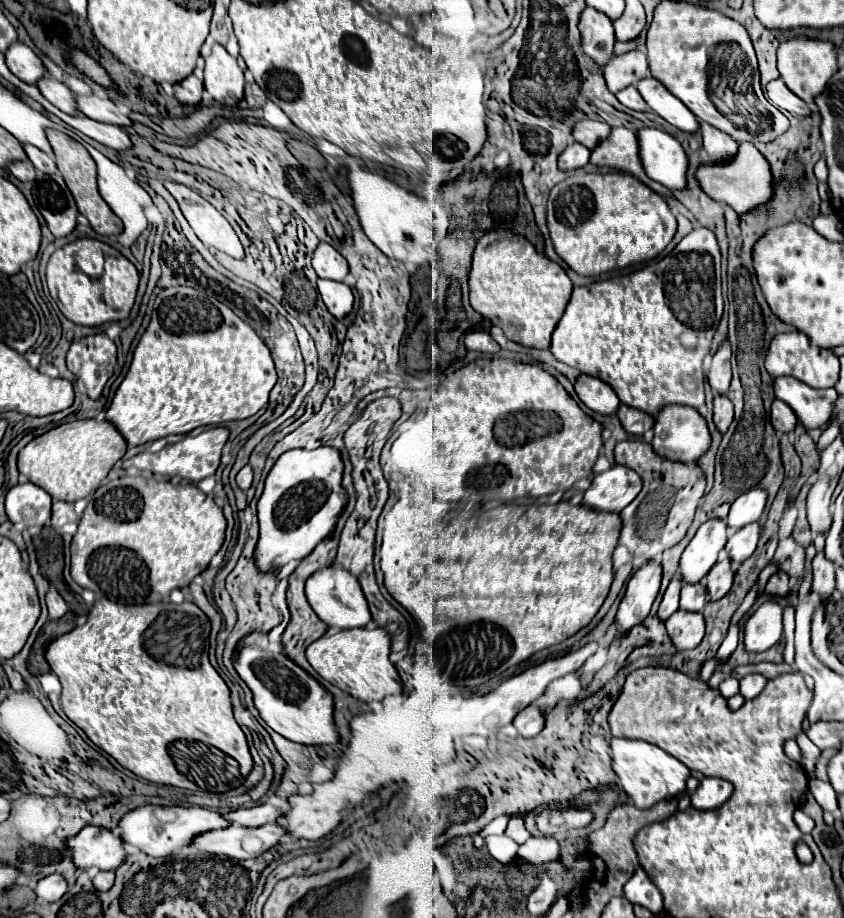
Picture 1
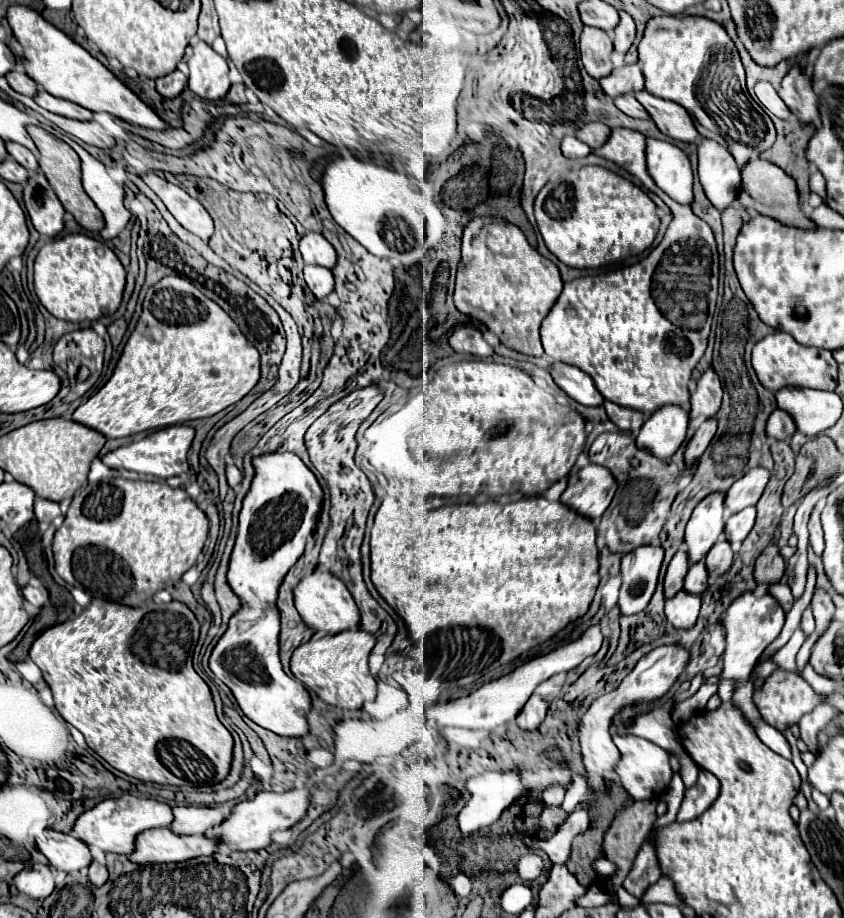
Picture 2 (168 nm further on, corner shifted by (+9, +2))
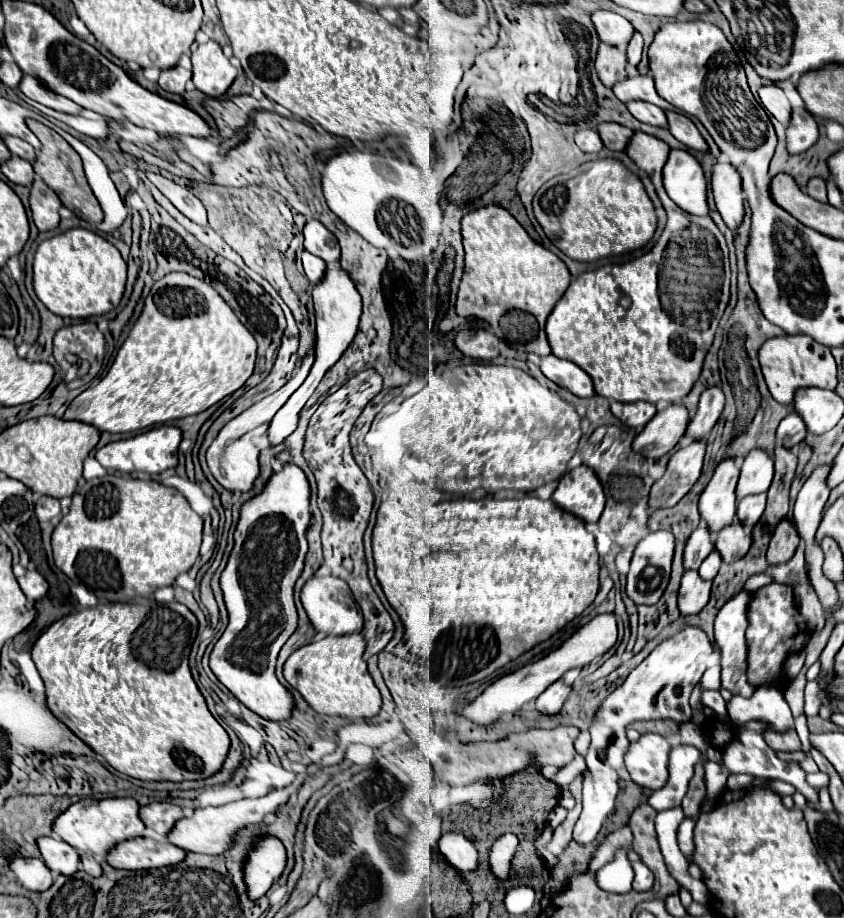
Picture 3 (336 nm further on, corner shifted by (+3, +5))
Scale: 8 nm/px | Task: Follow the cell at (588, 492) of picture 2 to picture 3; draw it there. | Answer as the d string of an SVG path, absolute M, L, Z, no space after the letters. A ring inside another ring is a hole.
M585 465L567 471L561 477L559 487L551 499L585 523L595 523L605 507L601 481L597 479L597 475L593 475L593 469Z

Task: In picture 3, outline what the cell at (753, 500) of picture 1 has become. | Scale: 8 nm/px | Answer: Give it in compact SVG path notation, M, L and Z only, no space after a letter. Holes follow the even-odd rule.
M753 449L743 461L741 477L737 483L737 499L743 499L745 495L757 495L765 493L773 481L773 459L761 451Z

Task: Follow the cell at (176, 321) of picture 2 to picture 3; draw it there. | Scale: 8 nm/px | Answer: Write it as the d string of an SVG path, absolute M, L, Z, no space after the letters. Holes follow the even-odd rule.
M169 273L159 279L145 299L145 307L119 349L109 373L91 389L85 389L65 411L65 419L89 423L107 433L129 433L165 421L197 415L223 397L235 393L253 375L257 343L217 291L187 273Z

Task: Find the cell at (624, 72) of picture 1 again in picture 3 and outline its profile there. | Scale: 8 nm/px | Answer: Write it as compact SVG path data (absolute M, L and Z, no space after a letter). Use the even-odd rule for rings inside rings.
M647 73L647 75L637 75L637 77L627 77L623 79L621 83L615 83L613 87L613 93L617 95L617 99L621 99L623 103L627 101L647 101L647 103L653 103L661 109L669 109L671 105L661 99L655 91L655 85L653 85L653 77Z

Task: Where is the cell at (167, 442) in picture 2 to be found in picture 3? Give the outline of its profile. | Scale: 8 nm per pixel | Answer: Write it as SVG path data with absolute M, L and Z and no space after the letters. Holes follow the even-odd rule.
M161 425L161 427L149 429L145 433L139 433L139 435L131 437L131 439L107 443L105 447L101 447L95 453L95 457L105 469L117 469L117 471L125 471L125 473L141 471L141 473L157 475L157 473L163 473L163 471L167 471L171 467L177 467L177 449L179 449L181 439L183 439L183 433L181 433L179 427Z

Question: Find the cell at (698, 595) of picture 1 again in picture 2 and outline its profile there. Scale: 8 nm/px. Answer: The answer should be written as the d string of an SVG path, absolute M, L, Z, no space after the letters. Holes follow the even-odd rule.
M699 560L689 568L689 574L685 578L685 590L691 594L701 594L707 588L707 568L705 562Z

